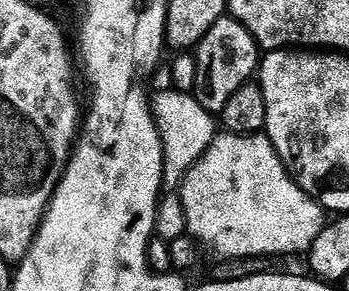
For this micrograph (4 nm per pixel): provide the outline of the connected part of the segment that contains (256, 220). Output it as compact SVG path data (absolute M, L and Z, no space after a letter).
M221 131L206 154L202 154L200 161L186 174L178 195L185 207L187 235L205 249L208 247L221 261L307 253L326 225L325 209L296 185L292 173L282 162L267 134L239 136L233 132Z

